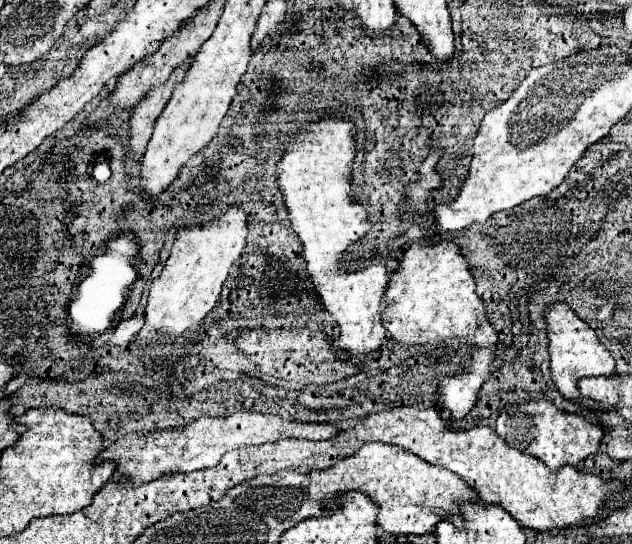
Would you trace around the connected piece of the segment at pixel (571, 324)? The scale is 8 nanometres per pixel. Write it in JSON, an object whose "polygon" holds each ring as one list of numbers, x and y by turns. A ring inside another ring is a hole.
{"polygon":[[555,304,545,308,545,320,547,320,547,332,549,332,549,358,551,358,551,378,557,386,557,390,563,394,563,398,571,400,573,404,579,404,593,410,603,412,615,412,615,408,601,406,589,398,583,398,577,392,577,380,585,376,613,376,615,374,615,360,611,358,609,350,599,342,595,330,583,322,567,304]]}

